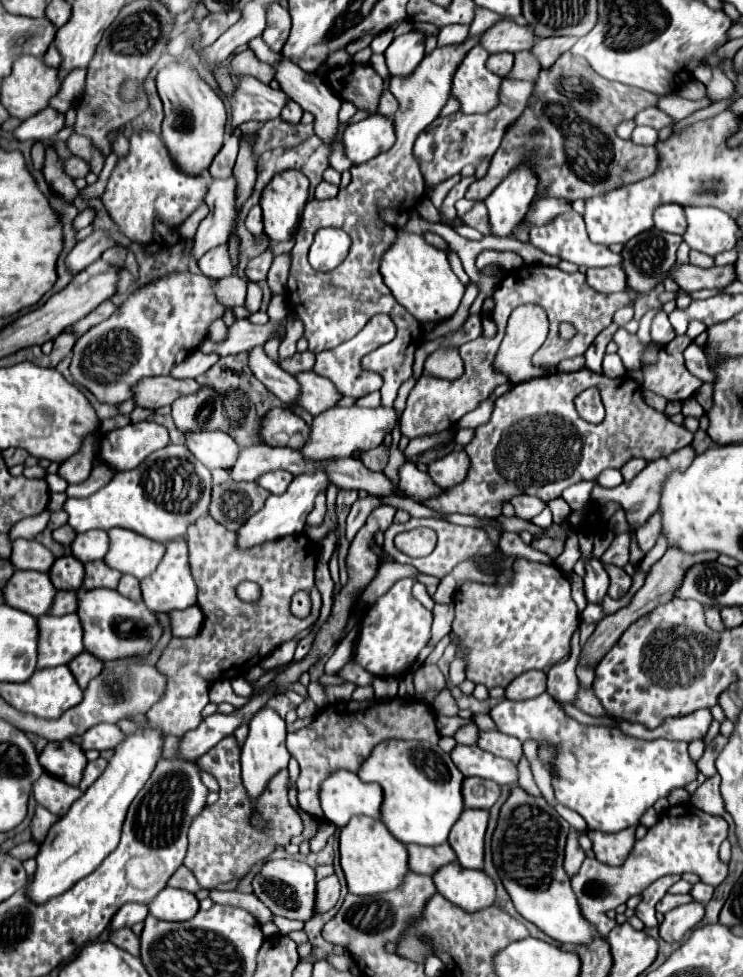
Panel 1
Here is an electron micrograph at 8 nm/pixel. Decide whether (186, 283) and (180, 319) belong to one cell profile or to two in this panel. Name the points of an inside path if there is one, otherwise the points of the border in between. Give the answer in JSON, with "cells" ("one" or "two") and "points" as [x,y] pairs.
{"cells":"one","points":[[180,310]]}

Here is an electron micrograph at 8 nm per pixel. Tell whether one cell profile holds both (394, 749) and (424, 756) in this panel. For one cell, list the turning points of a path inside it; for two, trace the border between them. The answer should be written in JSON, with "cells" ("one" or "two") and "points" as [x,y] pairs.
{"cells":"one","points":[[409,752]]}

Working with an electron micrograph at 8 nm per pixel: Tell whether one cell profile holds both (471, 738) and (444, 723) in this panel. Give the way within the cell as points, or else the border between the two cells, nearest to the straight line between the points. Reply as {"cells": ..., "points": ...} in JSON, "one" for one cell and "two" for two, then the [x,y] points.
{"cells":"two","points":[[453,737],[455,735],[455,732],[457,732],[457,730],[459,730],[461,726],[465,726],[465,724],[469,724],[469,722],[472,721]]}

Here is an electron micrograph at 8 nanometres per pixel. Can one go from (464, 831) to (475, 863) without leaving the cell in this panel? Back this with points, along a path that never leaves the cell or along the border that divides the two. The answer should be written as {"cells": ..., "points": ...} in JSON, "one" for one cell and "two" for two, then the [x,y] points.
{"cells":"one","points":[[463,849]]}

